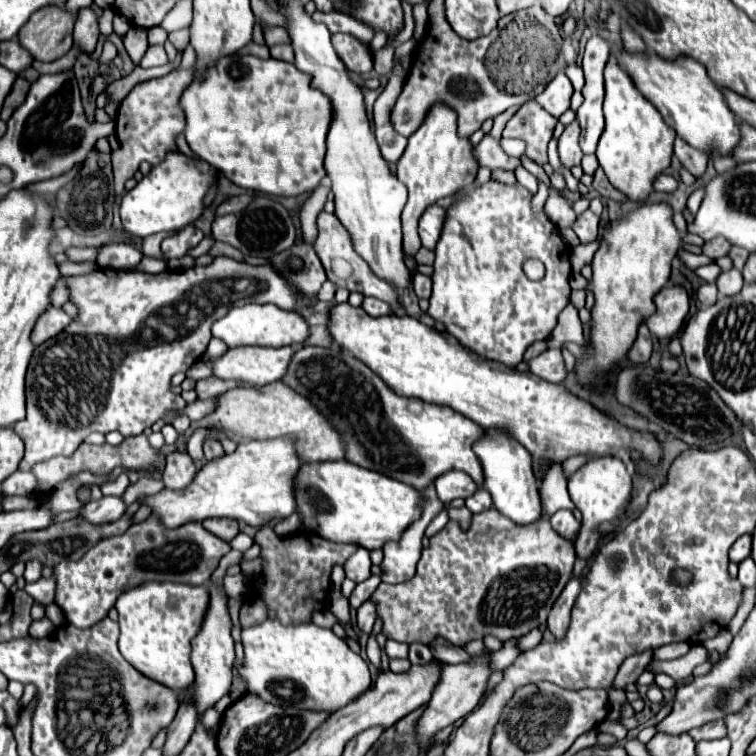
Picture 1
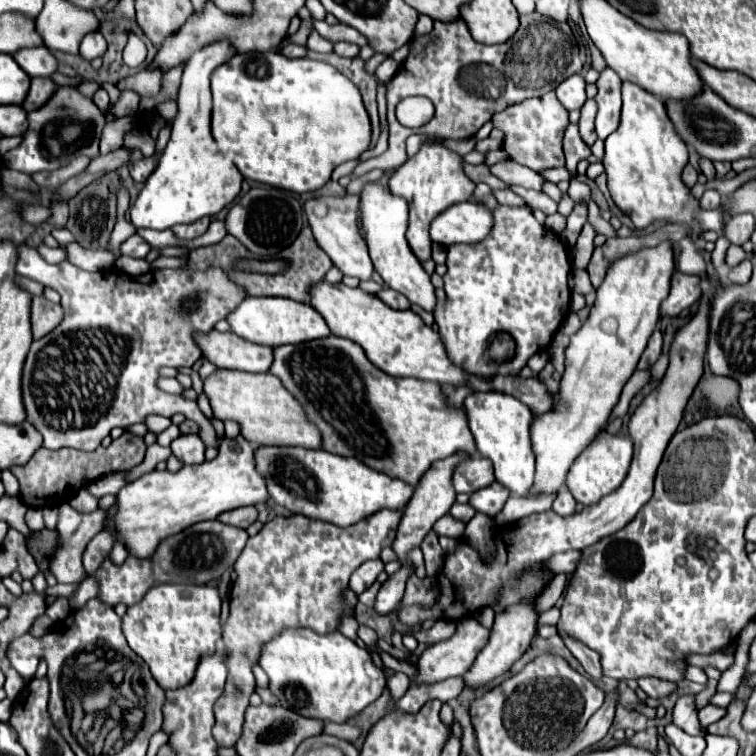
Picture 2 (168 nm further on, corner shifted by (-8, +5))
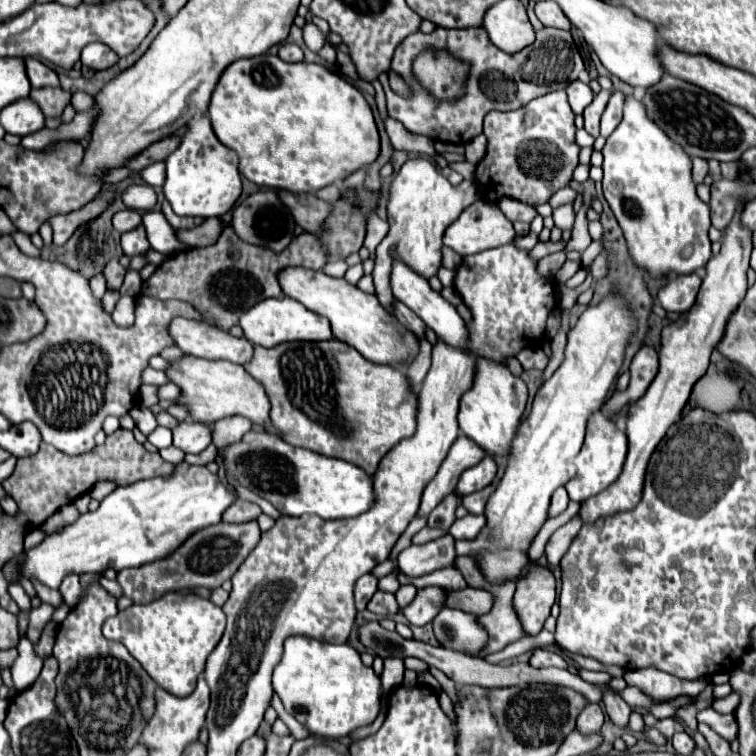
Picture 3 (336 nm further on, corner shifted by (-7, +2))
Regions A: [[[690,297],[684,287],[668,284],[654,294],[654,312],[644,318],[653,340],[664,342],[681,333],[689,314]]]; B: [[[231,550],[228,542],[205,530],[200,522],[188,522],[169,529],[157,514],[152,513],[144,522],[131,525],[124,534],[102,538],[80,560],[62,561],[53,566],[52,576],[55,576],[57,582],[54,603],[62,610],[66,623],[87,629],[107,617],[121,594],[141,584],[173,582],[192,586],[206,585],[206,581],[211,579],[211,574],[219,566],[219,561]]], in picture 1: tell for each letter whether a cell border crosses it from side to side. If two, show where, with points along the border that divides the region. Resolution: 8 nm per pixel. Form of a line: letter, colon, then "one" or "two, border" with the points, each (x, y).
A: one
B: one

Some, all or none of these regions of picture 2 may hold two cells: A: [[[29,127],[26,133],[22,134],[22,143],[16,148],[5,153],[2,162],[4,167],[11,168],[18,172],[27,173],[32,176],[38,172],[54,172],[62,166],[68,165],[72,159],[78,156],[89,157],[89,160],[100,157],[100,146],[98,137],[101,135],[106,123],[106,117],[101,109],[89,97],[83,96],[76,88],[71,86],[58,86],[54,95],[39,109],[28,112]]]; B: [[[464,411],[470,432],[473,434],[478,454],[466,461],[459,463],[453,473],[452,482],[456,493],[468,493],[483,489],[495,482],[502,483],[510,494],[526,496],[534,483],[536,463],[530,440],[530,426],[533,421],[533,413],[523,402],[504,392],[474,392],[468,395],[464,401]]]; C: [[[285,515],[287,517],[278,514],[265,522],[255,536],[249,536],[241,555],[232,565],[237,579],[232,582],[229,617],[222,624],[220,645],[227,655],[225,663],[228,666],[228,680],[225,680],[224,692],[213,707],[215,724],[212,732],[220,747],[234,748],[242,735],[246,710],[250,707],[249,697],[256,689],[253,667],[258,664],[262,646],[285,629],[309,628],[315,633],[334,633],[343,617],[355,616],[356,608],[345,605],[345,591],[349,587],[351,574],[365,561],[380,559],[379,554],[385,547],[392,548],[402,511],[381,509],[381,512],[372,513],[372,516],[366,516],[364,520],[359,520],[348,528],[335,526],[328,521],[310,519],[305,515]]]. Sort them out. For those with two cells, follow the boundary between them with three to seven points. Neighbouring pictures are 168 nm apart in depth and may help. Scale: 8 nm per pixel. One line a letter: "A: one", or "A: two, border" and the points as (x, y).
A: one
B: two, border (477, 455), (484, 456), (490, 460), (496, 479)
C: one

